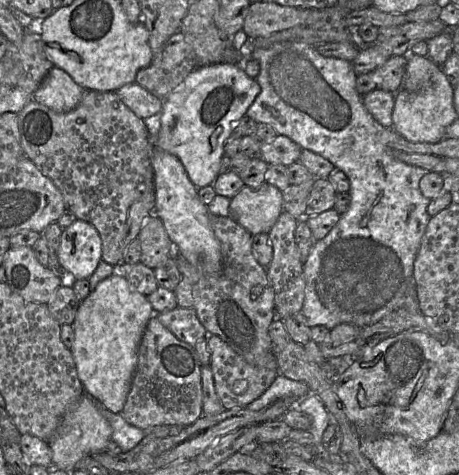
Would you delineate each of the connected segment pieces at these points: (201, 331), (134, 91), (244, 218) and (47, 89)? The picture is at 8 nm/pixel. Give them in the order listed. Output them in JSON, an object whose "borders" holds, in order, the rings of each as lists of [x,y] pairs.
{"borders":[[[[177,306],[171,311],[155,314],[165,328],[192,347],[195,347],[201,340],[208,339],[208,333],[200,323],[193,307]]],[[[129,83],[116,90],[120,100],[142,119],[160,114],[163,100],[150,93],[137,83]]],[[[268,183],[258,188],[245,185],[230,201],[230,216],[252,235],[268,234],[283,211],[283,192]]],[[[53,66],[32,98],[56,112],[68,112],[80,102],[85,89],[63,69]]]]}

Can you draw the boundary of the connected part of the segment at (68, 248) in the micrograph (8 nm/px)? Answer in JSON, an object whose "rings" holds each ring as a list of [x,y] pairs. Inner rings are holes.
{"rings":[[[75,220],[62,231],[58,259],[67,281],[89,279],[102,260],[102,241],[90,224]]]}

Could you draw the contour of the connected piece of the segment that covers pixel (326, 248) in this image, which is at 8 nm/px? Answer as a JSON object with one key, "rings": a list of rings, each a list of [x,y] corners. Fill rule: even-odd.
{"rings":[[[291,41],[278,42],[278,43],[275,43],[267,48],[254,48],[251,52],[251,58],[256,60],[259,63],[260,70],[256,77],[256,81],[259,84],[261,90],[260,90],[260,93],[258,94],[258,96],[255,98],[254,102],[248,108],[246,115],[249,118],[251,118],[252,120],[254,120],[255,122],[257,122],[257,124],[268,124],[268,125],[272,126],[278,135],[288,137],[293,142],[298,144],[302,149],[309,150],[309,151],[316,153],[316,154],[322,156],[323,158],[327,159],[329,162],[331,162],[335,166],[335,168],[337,170],[342,171],[347,176],[347,178],[350,182],[350,191],[349,191],[350,206],[349,206],[349,209],[347,210],[347,212],[345,214],[340,216],[339,222],[334,226],[334,228],[322,240],[315,242],[315,245],[314,245],[313,249],[311,250],[306,262],[303,264],[303,273],[304,273],[304,279],[305,279],[305,299],[304,299],[304,304],[303,304],[301,312],[307,320],[307,326],[310,328],[315,327],[315,326],[325,326],[326,328],[328,328],[330,330],[333,329],[335,326],[342,324],[342,323],[350,323],[350,324],[354,324],[359,327],[371,326],[371,325],[379,322],[387,314],[389,314],[392,311],[395,311],[397,309],[400,309],[404,306],[406,291],[407,291],[410,283],[413,281],[413,267],[414,267],[414,261],[416,258],[416,254],[418,252],[423,234],[424,234],[426,227],[430,221],[430,217],[427,213],[427,208],[430,203],[430,200],[422,195],[420,188],[419,188],[419,183],[420,183],[421,178],[424,175],[426,175],[428,173],[428,171],[426,169],[408,165],[408,164],[398,160],[393,155],[393,151],[399,151],[399,150],[393,150],[393,149],[389,148],[390,136],[392,135],[394,129],[383,127],[366,110],[364,102],[363,102],[363,96],[358,93],[357,88],[356,88],[358,76],[355,73],[351,62],[344,61],[344,60],[337,59],[337,58],[322,56],[311,45],[308,45],[308,44],[302,43],[302,42],[291,42]]]}

